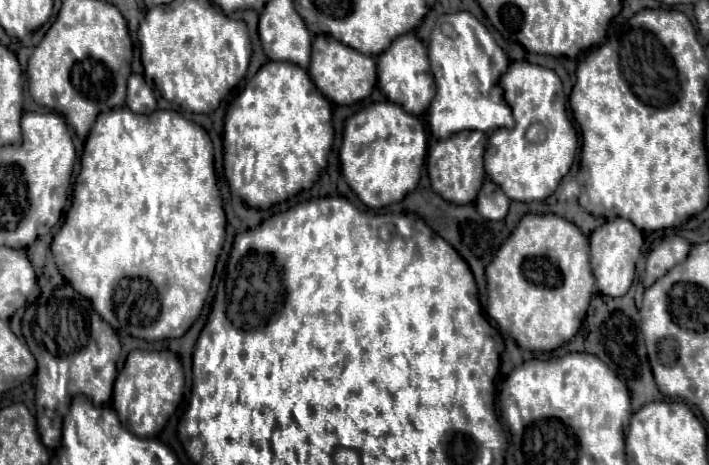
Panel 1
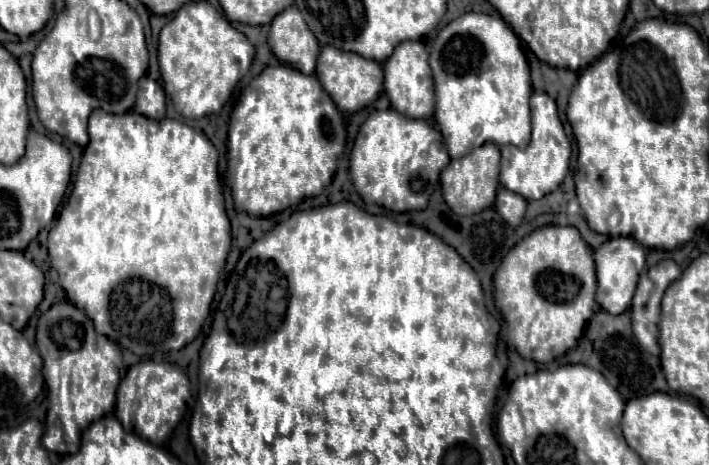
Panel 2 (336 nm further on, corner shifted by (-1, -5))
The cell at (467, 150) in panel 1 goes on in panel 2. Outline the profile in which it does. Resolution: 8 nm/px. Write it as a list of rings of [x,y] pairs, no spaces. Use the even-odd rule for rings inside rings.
[[[485,142],[483,146],[471,150],[467,156],[451,160],[439,176],[443,198],[447,206],[455,214],[477,214],[479,210],[485,210],[493,206],[495,202],[495,190],[499,186],[499,146],[493,142]]]

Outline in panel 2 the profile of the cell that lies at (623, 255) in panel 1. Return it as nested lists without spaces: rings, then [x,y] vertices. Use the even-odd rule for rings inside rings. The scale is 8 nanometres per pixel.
[[[619,236],[607,240],[599,250],[595,250],[595,264],[597,264],[597,302],[609,314],[621,314],[629,308],[639,272],[645,268],[645,248],[631,236]]]

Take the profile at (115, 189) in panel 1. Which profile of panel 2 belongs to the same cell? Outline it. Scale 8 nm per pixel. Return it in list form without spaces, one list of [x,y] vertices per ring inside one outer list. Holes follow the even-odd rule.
[[[95,110],[89,118],[89,144],[83,152],[73,192],[67,200],[67,206],[61,210],[57,224],[49,232],[49,262],[59,272],[59,284],[65,288],[67,296],[75,306],[79,306],[93,322],[99,334],[105,334],[119,346],[131,350],[139,356],[151,356],[155,352],[171,352],[181,350],[189,344],[197,332],[201,330],[205,318],[210,315],[211,300],[215,294],[217,278],[221,268],[225,266],[225,258],[231,248],[231,224],[225,214],[221,179],[218,172],[218,153],[211,140],[191,126],[177,120],[151,120],[135,112],[125,114],[109,114]],[[99,154],[127,154],[127,158],[99,158]]]

